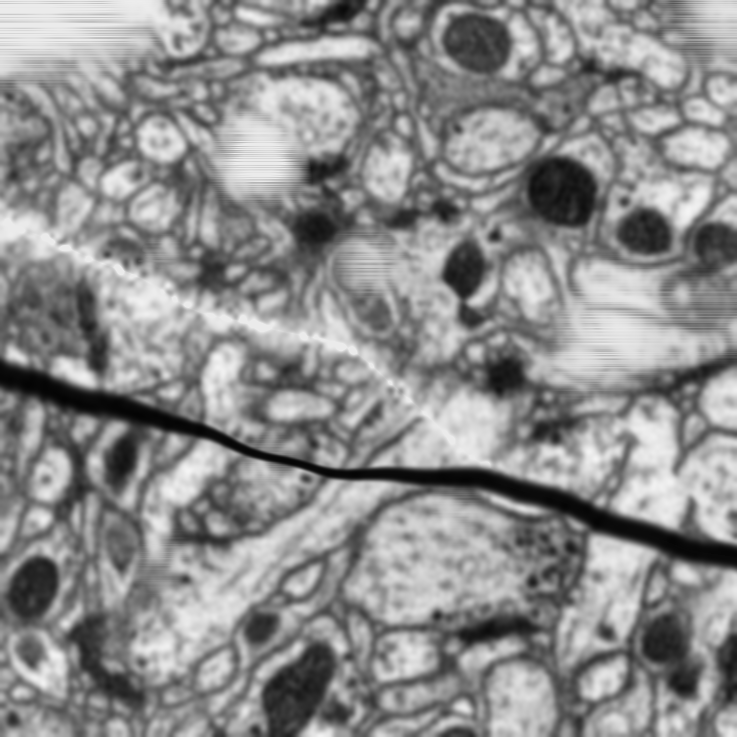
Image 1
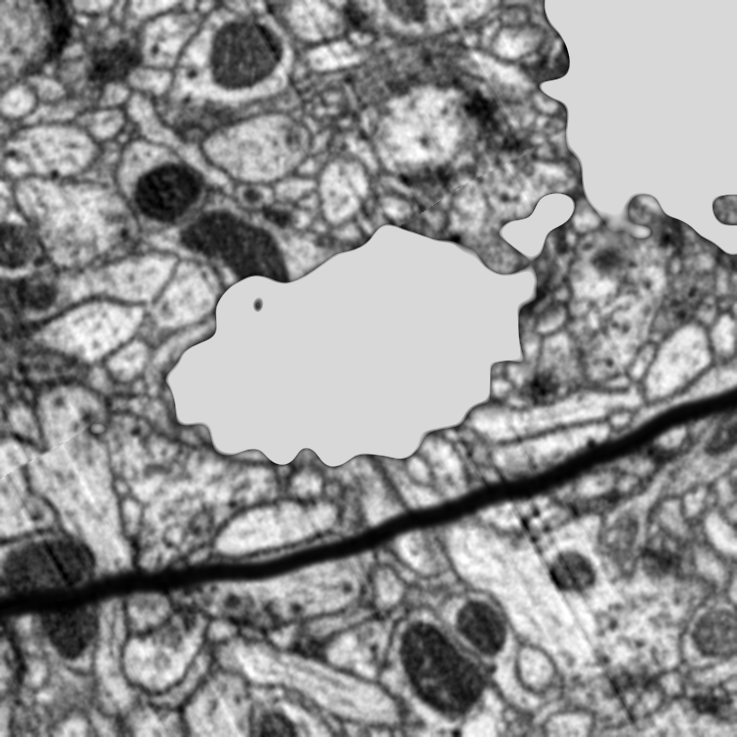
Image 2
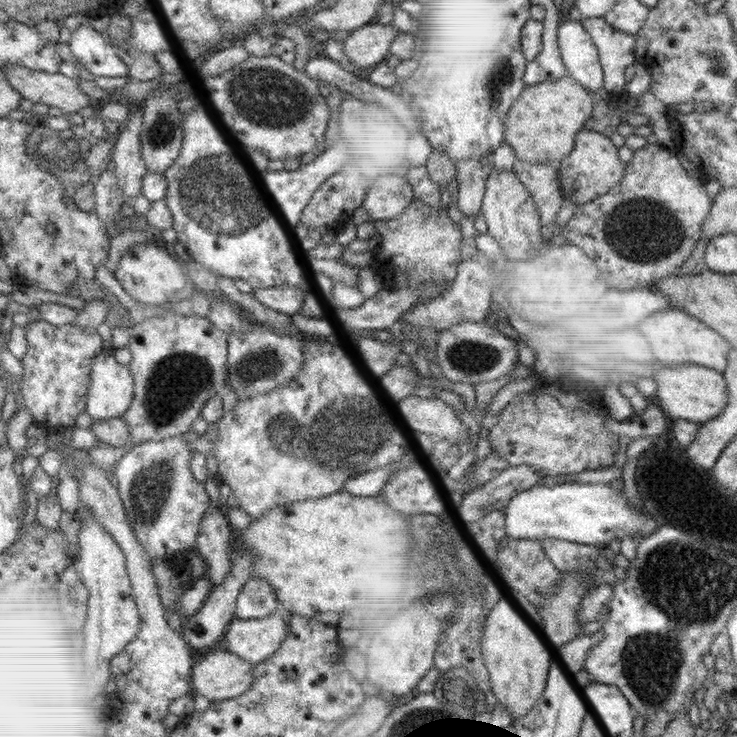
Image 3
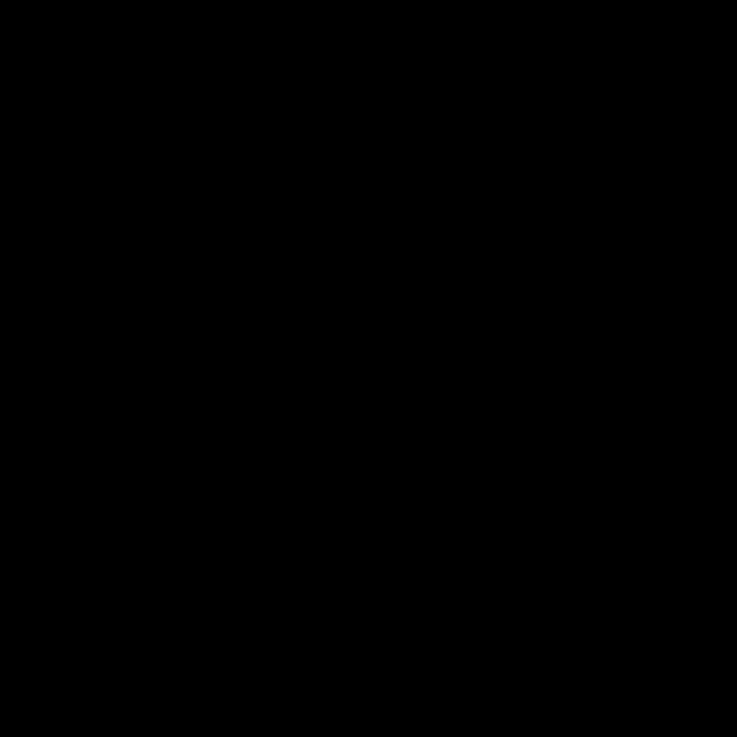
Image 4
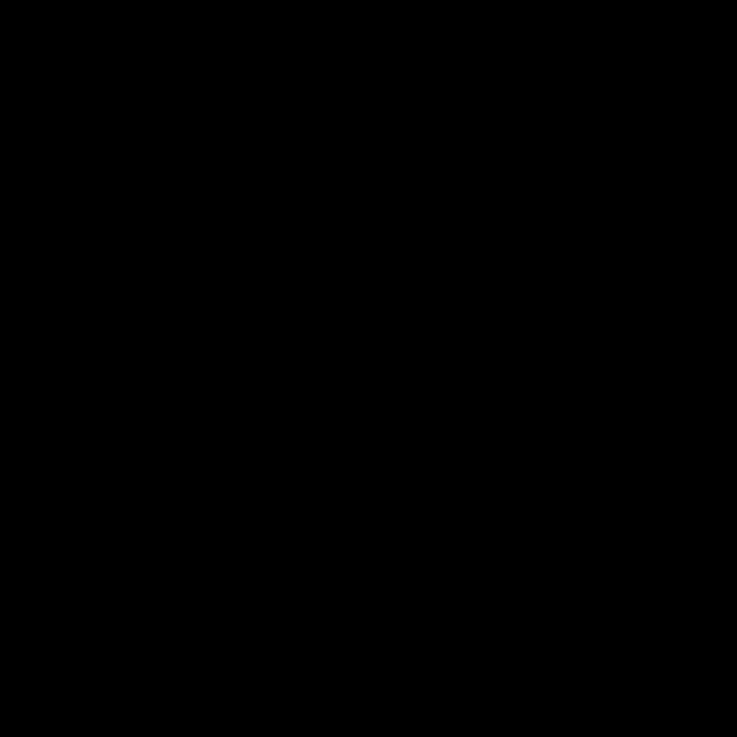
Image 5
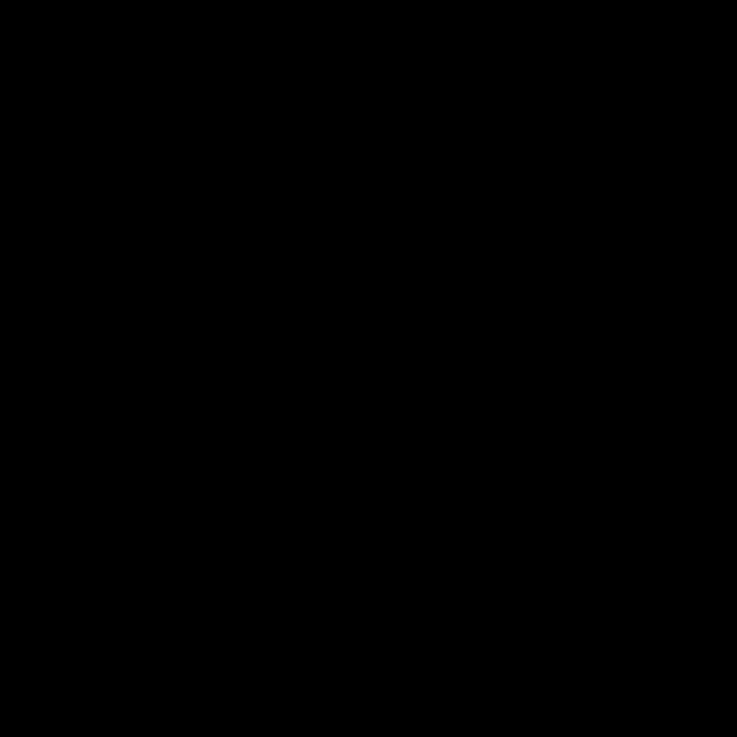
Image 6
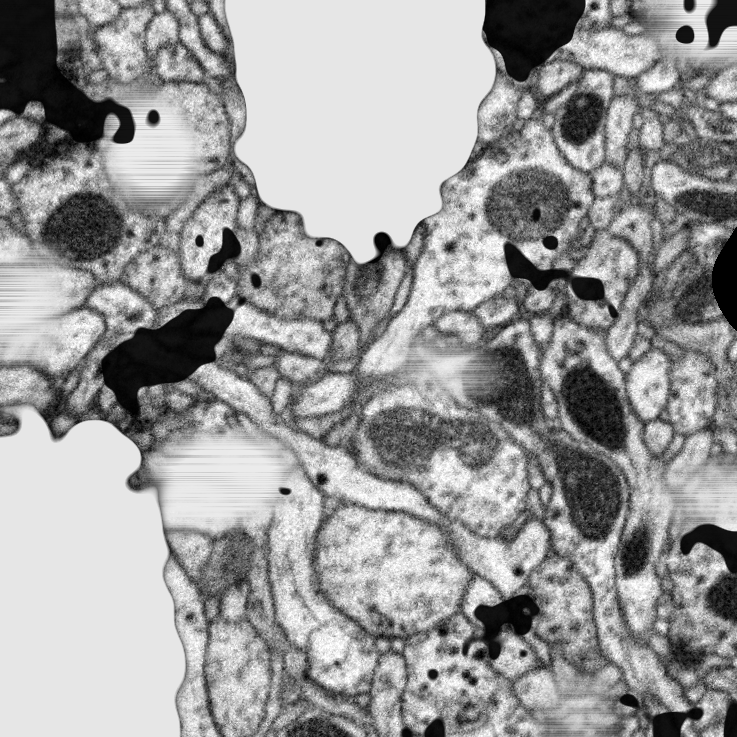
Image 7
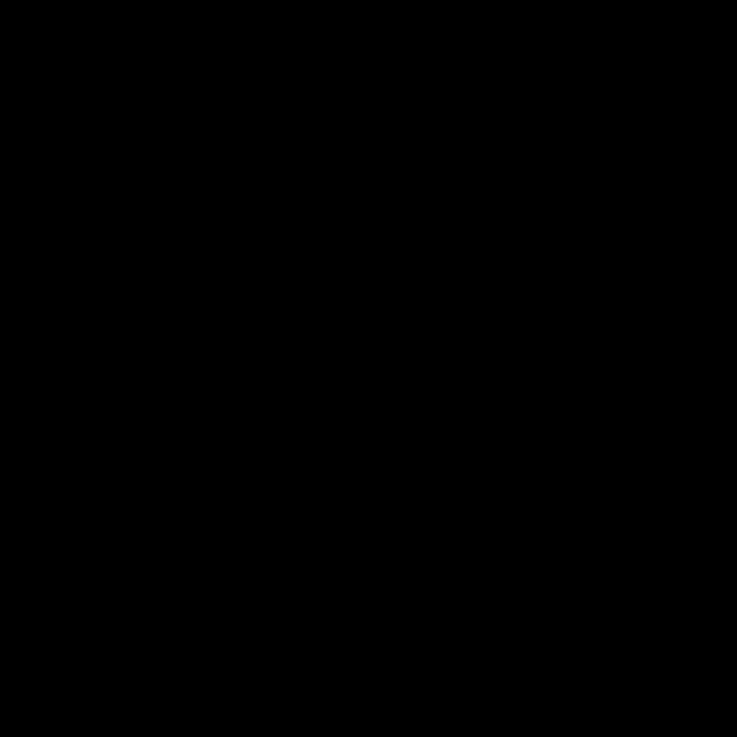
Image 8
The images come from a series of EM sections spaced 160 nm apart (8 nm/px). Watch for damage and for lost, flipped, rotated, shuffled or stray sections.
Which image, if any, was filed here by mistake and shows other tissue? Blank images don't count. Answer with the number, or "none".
none

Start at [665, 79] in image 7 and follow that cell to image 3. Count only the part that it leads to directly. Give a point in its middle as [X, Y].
[96, 57]

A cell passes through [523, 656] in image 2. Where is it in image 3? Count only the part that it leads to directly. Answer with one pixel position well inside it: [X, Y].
[255, 641]

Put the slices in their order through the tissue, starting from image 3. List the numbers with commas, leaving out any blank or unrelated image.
3, 7, 1, 2

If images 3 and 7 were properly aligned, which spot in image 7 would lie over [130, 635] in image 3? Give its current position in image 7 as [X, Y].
[612, 639]

